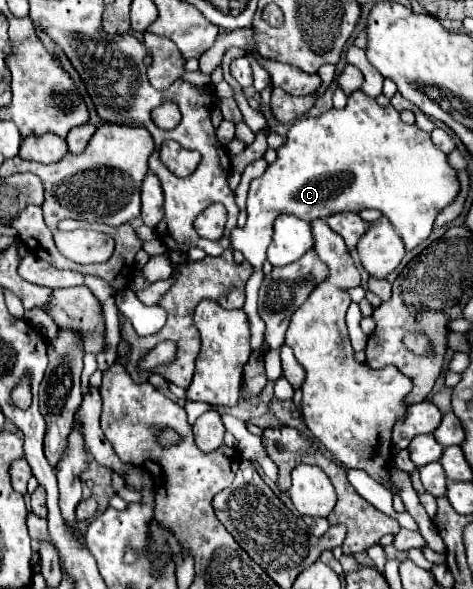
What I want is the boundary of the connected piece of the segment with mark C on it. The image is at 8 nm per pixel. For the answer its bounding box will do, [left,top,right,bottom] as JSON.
[231,91,457,352]

